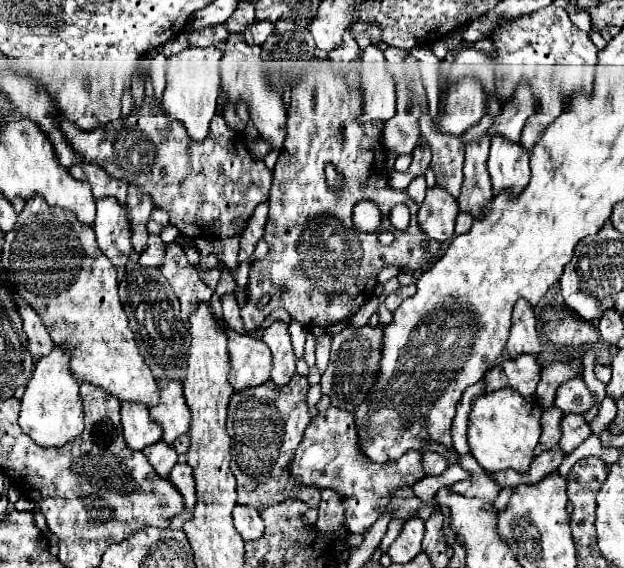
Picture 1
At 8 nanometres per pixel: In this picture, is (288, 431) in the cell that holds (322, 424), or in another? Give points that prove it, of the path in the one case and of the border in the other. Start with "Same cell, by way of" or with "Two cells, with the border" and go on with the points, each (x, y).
Two cells, with the border (313, 415), (312, 421), (307, 425), (302, 441), (293, 453), (293, 458), (287, 467), (291, 477), (294, 477), (294, 480), (301, 485)

